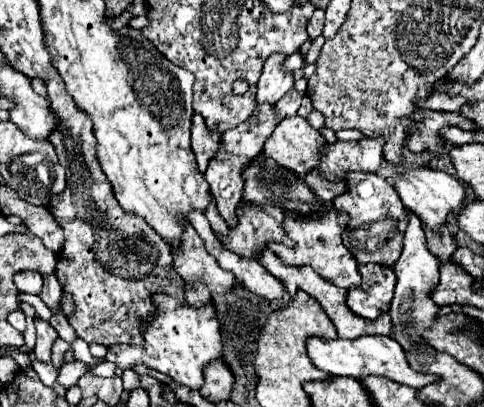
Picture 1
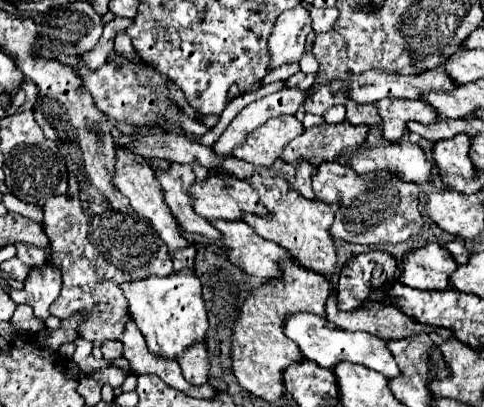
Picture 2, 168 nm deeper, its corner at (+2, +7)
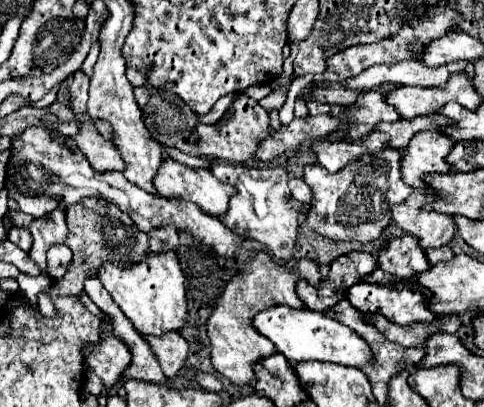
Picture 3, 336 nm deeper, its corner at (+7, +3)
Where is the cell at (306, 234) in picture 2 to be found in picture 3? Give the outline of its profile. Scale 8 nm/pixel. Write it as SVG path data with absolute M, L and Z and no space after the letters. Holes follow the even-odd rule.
M214 163L210 167L212 175L216 175L223 183L228 183L236 189L236 195L230 199L230 207L226 215L218 219L240 237L256 239L274 259L292 259L294 243L298 235L298 215L304 205L290 199L288 175L284 167L262 169L250 165L230 165L230 163Z

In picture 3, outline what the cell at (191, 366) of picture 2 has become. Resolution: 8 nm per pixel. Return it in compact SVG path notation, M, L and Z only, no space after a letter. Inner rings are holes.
M164 333L160 337L142 337L142 339L150 345L166 377L174 377L184 367L184 361L188 357L188 343L182 339L180 333Z

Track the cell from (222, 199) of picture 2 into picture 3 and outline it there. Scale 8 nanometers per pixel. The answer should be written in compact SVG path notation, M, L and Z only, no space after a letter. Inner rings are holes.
M164 155L164 165L160 165L160 169L156 171L156 177L152 179L152 183L156 185L156 191L160 195L164 195L164 197L182 197L186 201L196 203L204 213L216 215L216 217L226 213L228 201L236 193L236 189L232 185L226 185L226 183L218 181L210 171L206 171L206 169L190 169L190 167L174 161L168 155Z

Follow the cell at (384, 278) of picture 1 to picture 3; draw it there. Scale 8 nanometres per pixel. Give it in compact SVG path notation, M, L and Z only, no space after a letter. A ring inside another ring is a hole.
M352 251L348 255L340 255L330 263L328 275L320 281L320 285L308 285L304 279L298 281L296 293L300 301L308 309L314 311L328 311L336 301L346 299L348 289L358 283L364 275L372 273L378 267L376 257L370 253Z

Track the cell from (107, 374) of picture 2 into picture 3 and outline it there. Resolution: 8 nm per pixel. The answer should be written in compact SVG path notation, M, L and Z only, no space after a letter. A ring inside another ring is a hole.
M108 315L100 319L100 339L102 343L92 347L86 363L104 381L106 387L112 387L118 383L120 373L130 365L132 355L128 345L114 335L112 319Z

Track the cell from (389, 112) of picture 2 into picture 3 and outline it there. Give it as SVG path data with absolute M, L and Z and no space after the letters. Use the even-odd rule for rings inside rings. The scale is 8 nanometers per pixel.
M380 91L362 93L354 105L346 107L348 117L348 139L358 141L362 135L374 131L380 121L398 121L400 115L394 107L390 107Z

